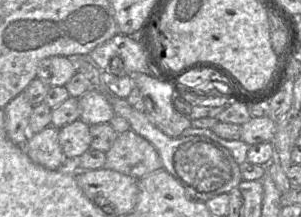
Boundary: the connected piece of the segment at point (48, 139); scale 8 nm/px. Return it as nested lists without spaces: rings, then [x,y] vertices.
[[[50,125],[38,133],[29,134],[23,148],[31,161],[49,170],[66,166],[58,133],[59,128]]]

